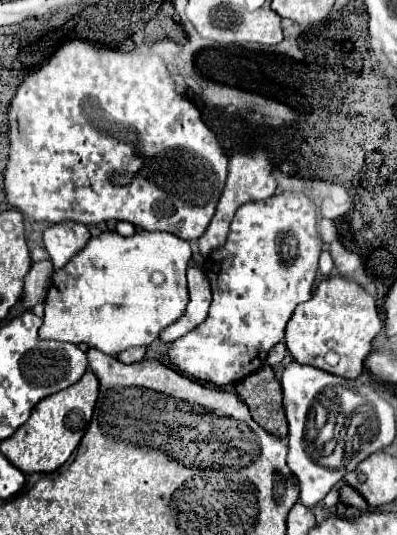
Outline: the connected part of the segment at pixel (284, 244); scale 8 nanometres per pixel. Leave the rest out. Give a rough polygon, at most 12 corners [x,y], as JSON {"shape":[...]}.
{"shape":[[244,203],[204,261],[208,317],[172,365],[216,387],[260,369],[312,297],[316,203]]}

